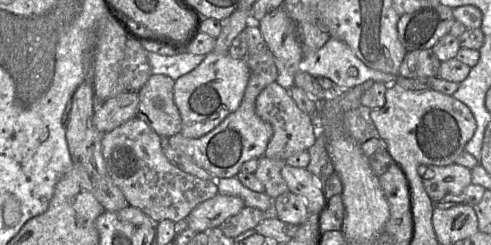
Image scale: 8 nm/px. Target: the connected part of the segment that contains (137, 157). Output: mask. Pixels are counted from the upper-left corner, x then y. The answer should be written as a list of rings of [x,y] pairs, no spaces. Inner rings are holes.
[[[139,116],[103,133],[101,144],[102,156],[113,183],[122,191],[129,205],[140,209],[154,223],[161,220],[182,222],[197,205],[218,194],[218,186],[212,180],[200,179],[173,165],[163,153],[162,137]]]

